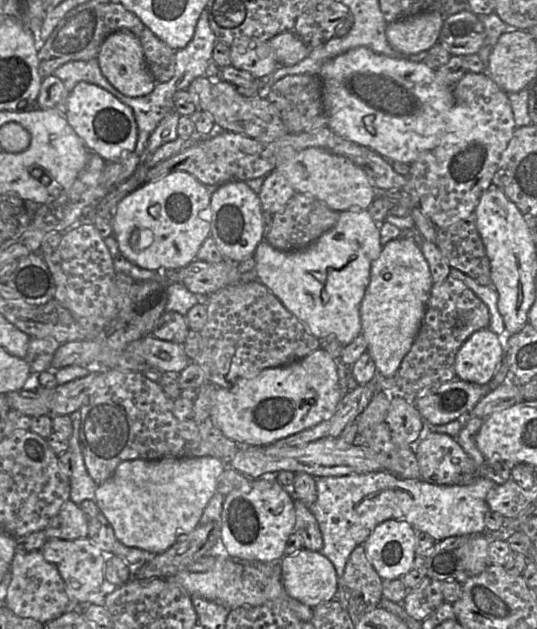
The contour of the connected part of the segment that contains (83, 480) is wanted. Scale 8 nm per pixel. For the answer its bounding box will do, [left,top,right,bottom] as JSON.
[68,410,98,506]

